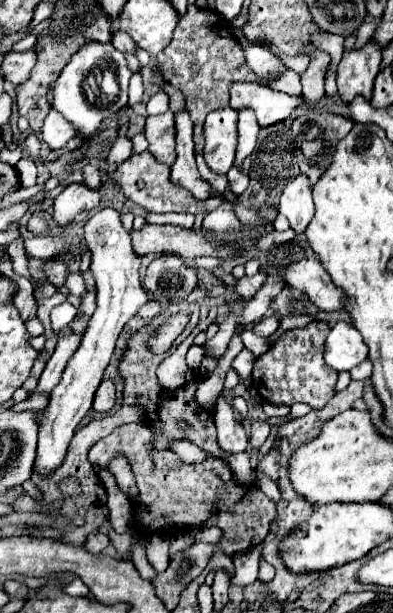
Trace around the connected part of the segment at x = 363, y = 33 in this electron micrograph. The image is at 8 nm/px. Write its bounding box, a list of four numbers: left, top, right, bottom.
[356,19,376,47]

